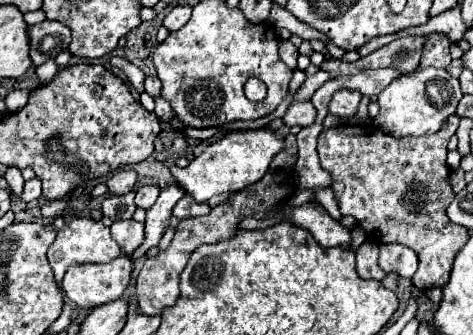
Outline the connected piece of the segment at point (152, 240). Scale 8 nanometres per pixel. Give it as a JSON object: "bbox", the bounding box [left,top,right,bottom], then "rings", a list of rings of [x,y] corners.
{"bbox":[132,183,184,261],"rings":[[[176,183],[174,185],[168,185],[164,189],[160,189],[160,195],[156,199],[156,203],[146,211],[146,239],[144,239],[144,245],[136,251],[136,255],[132,255],[132,261],[144,257],[144,253],[158,245],[162,233],[166,231],[166,227],[170,225],[170,217],[172,217],[172,209],[174,205],[184,197],[184,189],[178,187]]]}

